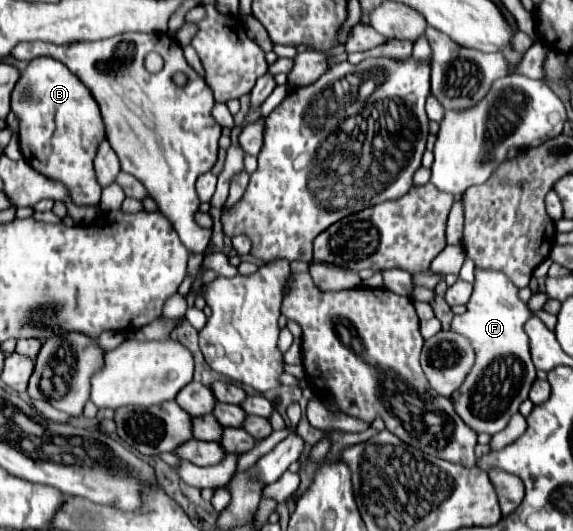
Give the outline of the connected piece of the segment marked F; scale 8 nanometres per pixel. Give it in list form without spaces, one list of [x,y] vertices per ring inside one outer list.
[[[475,270],[475,286],[471,300],[467,302],[467,312],[455,316],[451,330],[469,338],[477,358],[473,370],[467,374],[459,390],[451,394],[453,408],[457,416],[473,428],[477,434],[497,434],[501,432],[509,418],[519,410],[519,404],[527,398],[531,384],[535,382],[535,366],[529,354],[529,338],[523,330],[525,322],[539,312],[533,312],[527,302],[519,298],[519,288],[503,274],[495,270]]]

